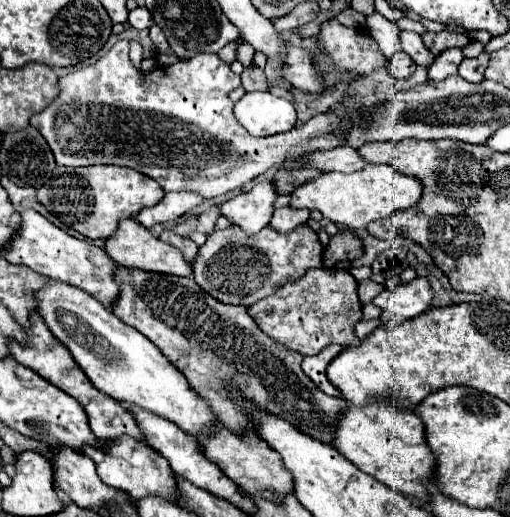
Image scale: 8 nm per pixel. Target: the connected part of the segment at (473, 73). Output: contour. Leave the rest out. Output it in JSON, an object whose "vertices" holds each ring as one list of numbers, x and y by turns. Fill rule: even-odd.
{"vertices":[[482,51,478,57,474,57,474,59,464,59,462,63,460,63,460,67,458,67,458,73,466,79,466,81,470,81,470,83,476,83,476,81,482,81,484,79,484,71,486,71,486,67,488,67,488,59,490,59,490,55,486,53,486,51]]}

